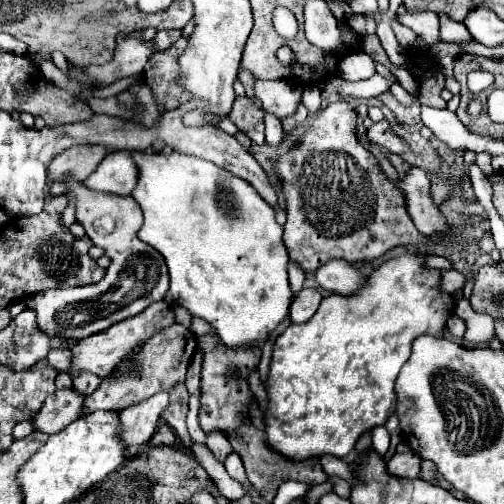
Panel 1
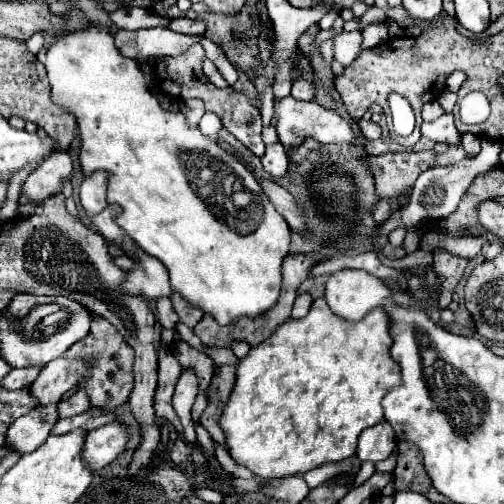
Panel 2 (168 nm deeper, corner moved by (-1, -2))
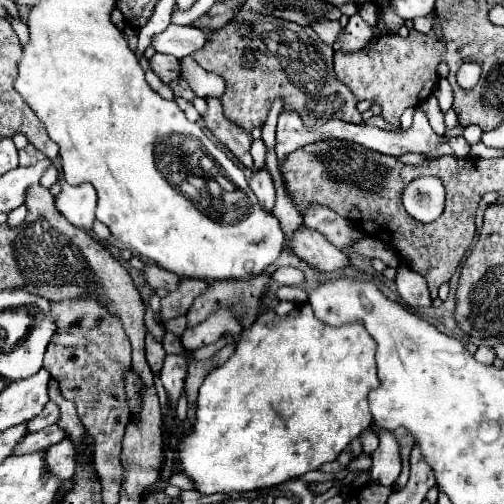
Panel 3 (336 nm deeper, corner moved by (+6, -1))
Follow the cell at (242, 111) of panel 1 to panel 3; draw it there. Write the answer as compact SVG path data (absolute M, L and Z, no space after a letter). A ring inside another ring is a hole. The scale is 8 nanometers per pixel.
M207 99L207 105L209 105L209 111L207 115L203 117L205 121L205 127L215 135L215 139L219 143L223 143L237 159L243 167L251 169L253 167L253 157L249 153L251 149L251 133L237 127L235 123L229 123L229 119L225 121L223 117L223 107L217 99Z

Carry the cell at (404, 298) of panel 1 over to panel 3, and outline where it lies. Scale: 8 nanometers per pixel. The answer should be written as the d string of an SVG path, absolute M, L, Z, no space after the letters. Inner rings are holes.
M309 303L297 305L291 313L287 315L277 315L275 311L261 313L257 321L243 331L241 341L237 343L235 353L219 367L215 367L203 381L197 397L197 413L195 413L195 423L191 431L181 439L179 451L177 451L177 467L183 475L187 475L195 491L201 495L213 495L213 493L245 493L245 491L255 491L255 489L267 489L281 485L289 479L299 479L307 471L317 471L323 463L335 461L339 453L355 439L359 437L361 431L365 431L371 425L371 413L367 405L367 395L371 389L379 387L377 379L377 369L375 369L375 341L373 337L361 327L359 323L343 325L343 327L331 327L323 325L315 315Z

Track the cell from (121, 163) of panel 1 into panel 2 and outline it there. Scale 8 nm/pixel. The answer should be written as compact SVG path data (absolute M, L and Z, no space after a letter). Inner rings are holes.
M96 172L84 178L80 184L80 204L86 214L94 216L106 208L106 188L108 188L108 174Z

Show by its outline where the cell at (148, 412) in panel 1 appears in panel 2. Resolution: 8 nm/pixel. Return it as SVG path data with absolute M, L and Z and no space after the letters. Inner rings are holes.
M110 422L108 426L96 428L88 432L88 440L84 444L84 460L96 472L116 460L130 440L130 428L124 422Z

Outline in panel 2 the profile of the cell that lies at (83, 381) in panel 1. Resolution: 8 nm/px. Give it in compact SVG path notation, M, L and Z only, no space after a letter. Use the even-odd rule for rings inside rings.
M76 390L70 398L58 402L60 418L70 418L70 416L82 414L82 412L86 412L88 408L90 408L90 404L88 404L88 394L84 394L84 390Z

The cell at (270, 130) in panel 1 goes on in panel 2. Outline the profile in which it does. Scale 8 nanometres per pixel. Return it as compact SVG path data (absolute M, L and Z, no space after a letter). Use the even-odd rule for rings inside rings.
M274 142L266 146L266 154L262 156L262 164L264 170L272 176L272 178L280 178L286 174L288 170L288 154L282 142Z

